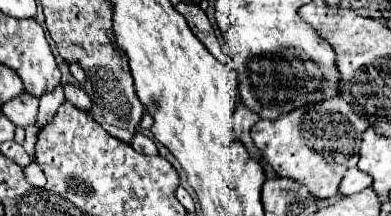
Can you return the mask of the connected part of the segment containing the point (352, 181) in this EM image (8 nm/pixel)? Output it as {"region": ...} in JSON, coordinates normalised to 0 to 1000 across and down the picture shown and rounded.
{"region":[[[900,773],[885,792],[875,847],[870,847],[870,903],[905,903],[921,894],[926,875],[951,856],[951,819],[926,801],[916,773]]]}

